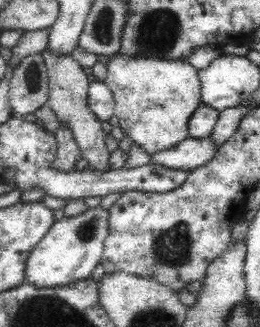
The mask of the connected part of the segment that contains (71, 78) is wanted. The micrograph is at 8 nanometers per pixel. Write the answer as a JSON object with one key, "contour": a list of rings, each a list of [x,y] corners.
{"contour":[[[48,46],[44,47],[39,55],[45,62],[47,77],[49,78],[47,104],[56,114],[59,124],[71,132],[71,137],[80,150],[81,158],[90,163],[90,168],[93,170],[110,170],[108,169],[110,154],[104,144],[105,135],[102,127],[100,127],[102,123],[88,105],[88,86],[91,82],[88,81],[82,65],[72,57],[72,53],[54,53]]]}

